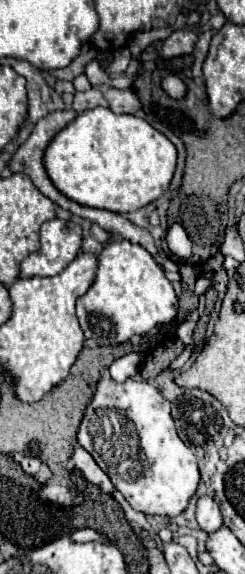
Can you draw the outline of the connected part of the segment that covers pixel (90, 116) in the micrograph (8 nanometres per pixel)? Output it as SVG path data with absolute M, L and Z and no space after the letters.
M93 108L77 114L45 150L45 168L53 184L67 198L119 214L139 210L157 200L173 178L177 148L173 142L131 114L115 114L109 108Z

